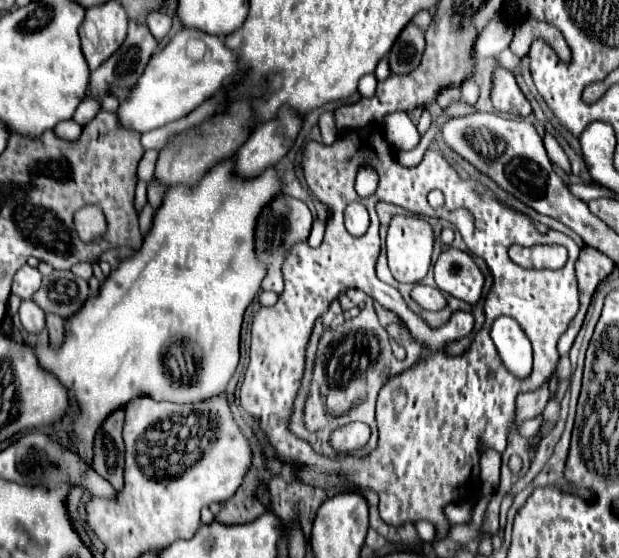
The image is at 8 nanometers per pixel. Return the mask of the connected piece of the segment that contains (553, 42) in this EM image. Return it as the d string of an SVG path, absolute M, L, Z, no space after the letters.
M526 18L516 25L510 49L516 56L523 58L528 54L532 40L536 38L546 38L546 42L558 52L558 56L564 56L566 60L570 58L570 48L558 29L534 18Z

